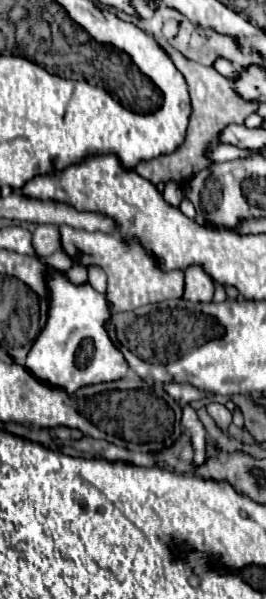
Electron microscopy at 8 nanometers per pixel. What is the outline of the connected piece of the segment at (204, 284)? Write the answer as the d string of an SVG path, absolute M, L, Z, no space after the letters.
M199 265L187 267L183 299L193 301L193 303L213 301L213 289L215 289L215 281L207 275L207 271L203 271L203 267Z

